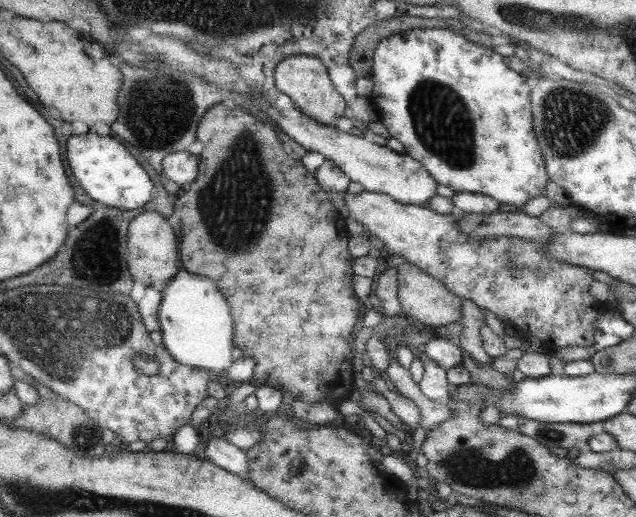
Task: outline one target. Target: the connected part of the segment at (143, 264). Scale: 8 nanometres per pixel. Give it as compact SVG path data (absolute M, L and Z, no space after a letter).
M145 211L129 225L129 273L133 274L134 281L149 288L157 282L172 281L181 269L179 263L179 245L175 231L163 219L159 211Z

